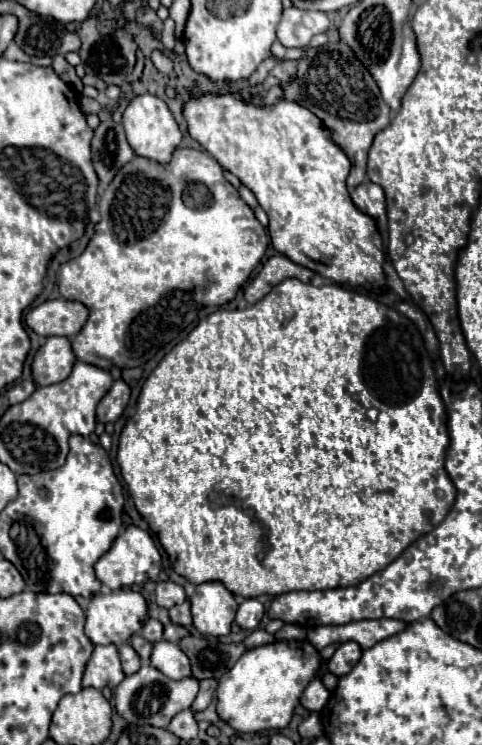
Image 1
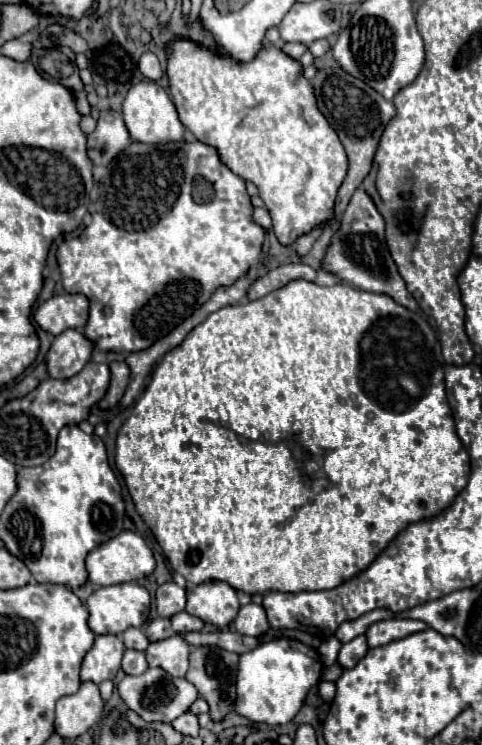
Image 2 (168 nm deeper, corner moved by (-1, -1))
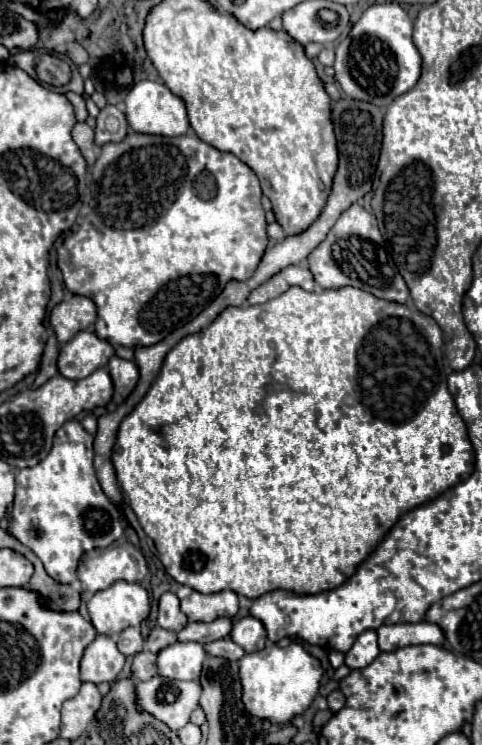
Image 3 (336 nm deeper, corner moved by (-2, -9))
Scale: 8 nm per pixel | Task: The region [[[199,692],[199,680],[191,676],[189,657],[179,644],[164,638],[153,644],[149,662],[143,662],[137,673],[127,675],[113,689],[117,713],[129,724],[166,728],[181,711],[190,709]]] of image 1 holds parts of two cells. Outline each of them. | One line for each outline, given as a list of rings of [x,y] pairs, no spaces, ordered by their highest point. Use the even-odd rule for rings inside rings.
[[[164,638],[153,644],[149,657],[149,665],[153,665],[170,679],[184,679],[191,676],[189,657],[179,644],[166,641]]]
[[[143,662],[137,673],[127,675],[113,689],[113,703],[117,713],[129,724],[152,725],[166,728],[171,719],[181,711],[190,709],[199,692],[199,680],[194,677],[170,679],[149,662]]]

